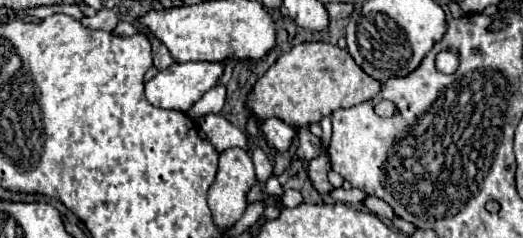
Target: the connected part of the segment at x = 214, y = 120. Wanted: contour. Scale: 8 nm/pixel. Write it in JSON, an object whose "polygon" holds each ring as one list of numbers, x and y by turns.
{"polygon":[[204,115,204,117,200,117,198,127,202,131,206,131,208,141,216,147,218,153,222,153,226,149,232,149,232,147,250,149,246,135,242,135,240,129,236,129,232,123,228,123,220,115]]}

